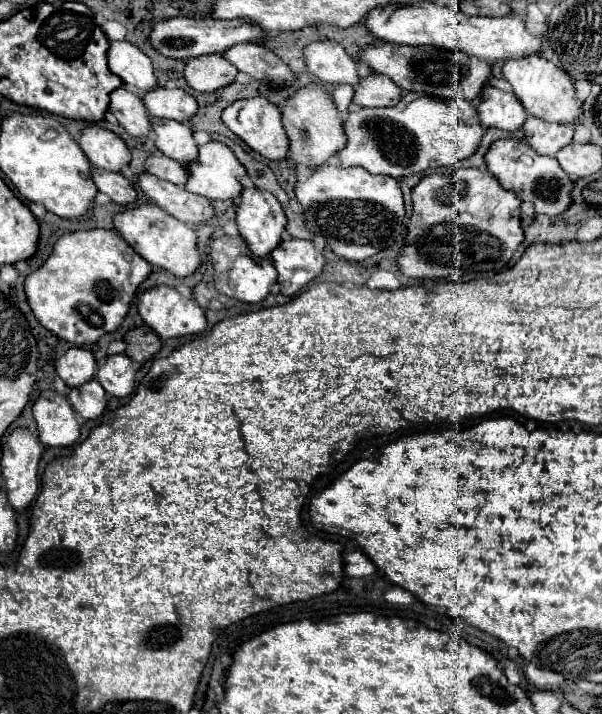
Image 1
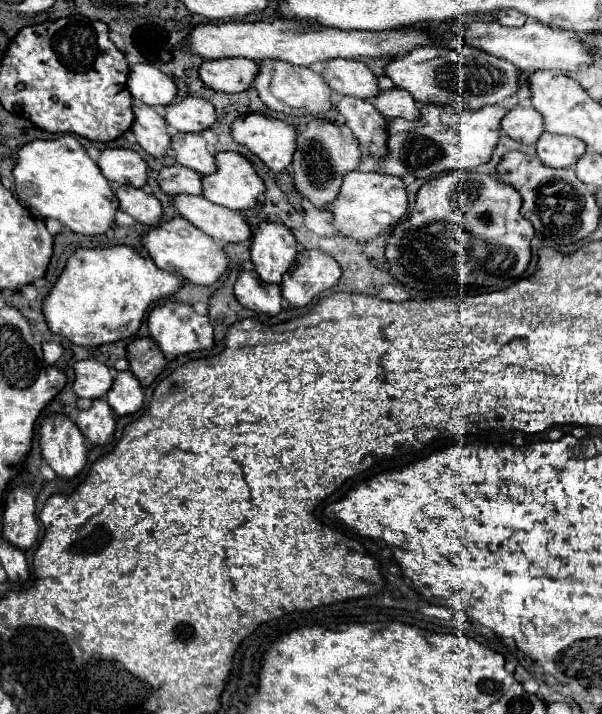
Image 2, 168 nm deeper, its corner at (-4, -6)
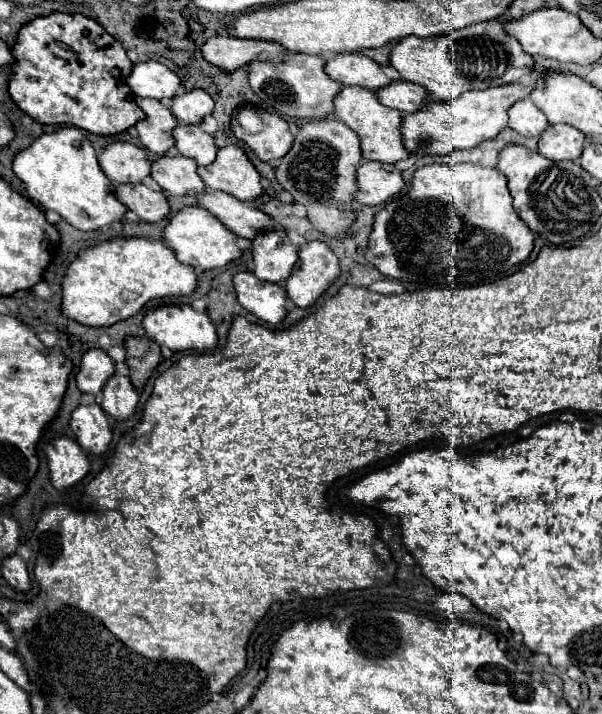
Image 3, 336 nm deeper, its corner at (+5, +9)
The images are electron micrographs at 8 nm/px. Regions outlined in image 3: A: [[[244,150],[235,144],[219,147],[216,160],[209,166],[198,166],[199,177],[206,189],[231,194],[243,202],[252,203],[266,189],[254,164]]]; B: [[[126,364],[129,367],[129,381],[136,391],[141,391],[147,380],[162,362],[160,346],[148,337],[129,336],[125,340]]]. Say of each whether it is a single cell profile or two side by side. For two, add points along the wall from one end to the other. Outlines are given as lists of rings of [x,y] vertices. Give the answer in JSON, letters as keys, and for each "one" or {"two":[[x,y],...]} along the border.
{"A":"one","B":"one"}

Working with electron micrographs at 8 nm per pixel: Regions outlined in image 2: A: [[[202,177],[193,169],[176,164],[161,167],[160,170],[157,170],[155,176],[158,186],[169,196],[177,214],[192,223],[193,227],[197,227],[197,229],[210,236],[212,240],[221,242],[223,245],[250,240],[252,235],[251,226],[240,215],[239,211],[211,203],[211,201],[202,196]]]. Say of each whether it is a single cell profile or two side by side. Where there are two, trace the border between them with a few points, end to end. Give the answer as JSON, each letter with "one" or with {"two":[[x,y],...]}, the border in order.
{"A":{"two":[[200,194],[180,192],[168,195]]}}

